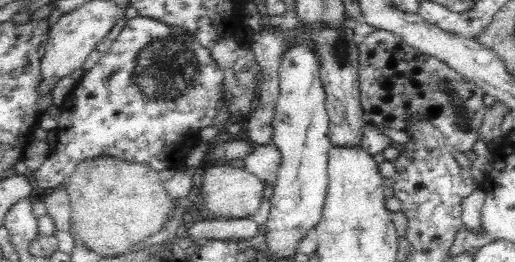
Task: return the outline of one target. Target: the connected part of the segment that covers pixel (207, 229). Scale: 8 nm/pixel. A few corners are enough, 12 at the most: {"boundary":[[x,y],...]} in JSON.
{"boundary":[[247,218],[194,221],[188,228],[193,240],[254,238],[265,225]]}

